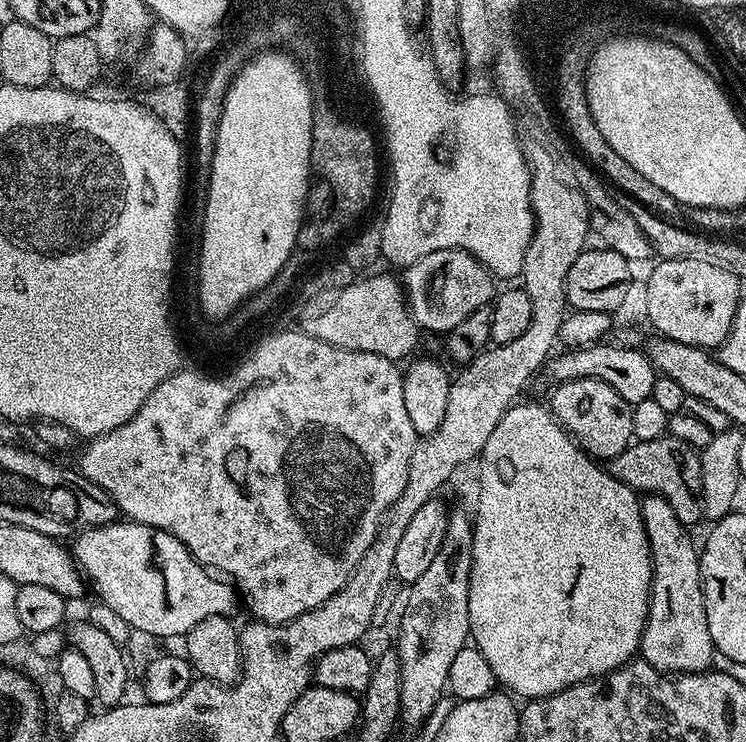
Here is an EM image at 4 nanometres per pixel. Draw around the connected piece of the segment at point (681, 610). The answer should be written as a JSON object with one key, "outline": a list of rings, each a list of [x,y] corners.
{"outline":[[[648,494],[640,500],[640,513],[648,535],[648,549],[652,555],[652,590],[648,594],[648,621],[640,639],[639,655],[654,670],[665,674],[699,674],[713,667],[717,655],[710,638],[710,626],[706,626],[704,591],[700,585],[700,553],[698,544],[688,537],[689,529],[678,522],[678,514],[670,507],[666,498]]]}

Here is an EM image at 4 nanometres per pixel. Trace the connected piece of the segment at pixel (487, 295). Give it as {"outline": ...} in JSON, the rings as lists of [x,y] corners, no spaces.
{"outline":[[[461,248],[434,250],[434,254],[426,254],[418,258],[418,262],[407,265],[403,272],[402,287],[408,302],[408,312],[417,328],[425,333],[447,334],[454,330],[454,326],[458,326],[458,322],[474,314],[474,310],[489,307],[498,292],[498,288],[492,285],[492,273]]]}

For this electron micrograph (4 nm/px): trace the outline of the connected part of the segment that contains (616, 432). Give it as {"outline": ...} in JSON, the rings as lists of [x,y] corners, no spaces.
{"outline":[[[594,378],[571,380],[553,387],[550,411],[556,420],[568,432],[569,436],[600,462],[612,460],[628,449],[634,437],[631,430],[633,405],[624,401],[618,390],[598,382]]]}

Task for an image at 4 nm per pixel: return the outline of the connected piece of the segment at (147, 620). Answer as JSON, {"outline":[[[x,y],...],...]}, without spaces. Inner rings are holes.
{"outline":[[[117,522],[101,528],[88,528],[75,537],[70,551],[76,557],[77,565],[86,577],[87,583],[100,595],[108,612],[118,614],[129,629],[145,632],[148,636],[178,636],[184,638],[198,622],[210,615],[231,617],[238,608],[238,593],[227,579],[213,574],[191,556],[166,530],[151,528],[135,522]]]}

